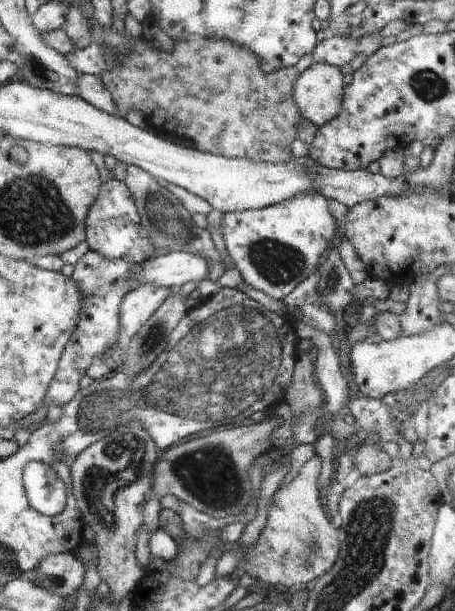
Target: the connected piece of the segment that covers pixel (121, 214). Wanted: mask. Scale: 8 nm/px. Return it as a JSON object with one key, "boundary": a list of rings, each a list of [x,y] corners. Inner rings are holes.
{"boundary":[[[105,178],[102,193],[86,217],[86,242],[91,250],[103,257],[123,259],[132,264],[145,262],[155,253],[155,245],[141,225],[135,201],[124,181]]]}

